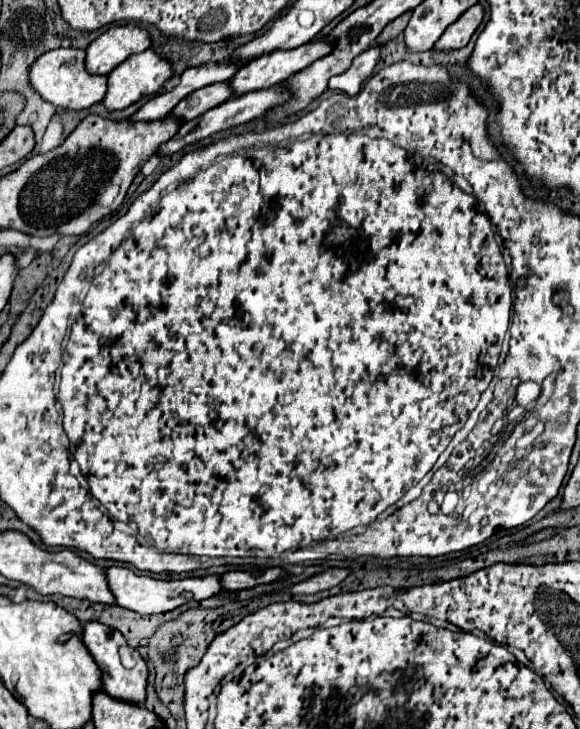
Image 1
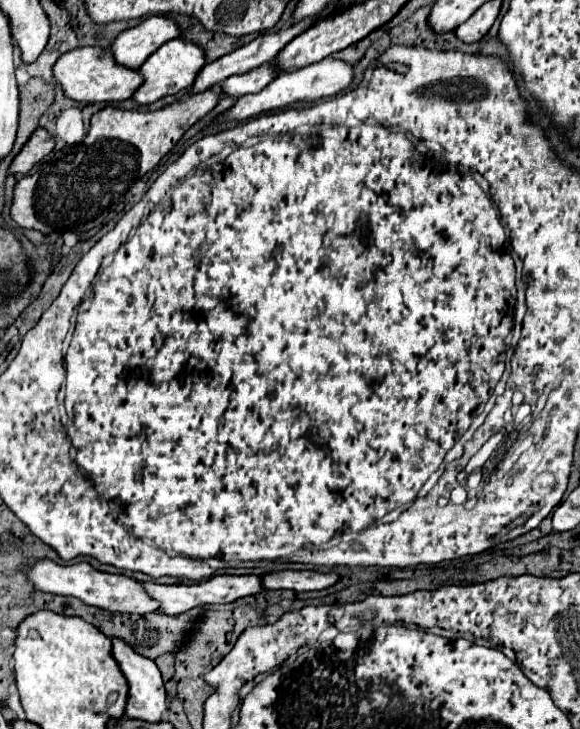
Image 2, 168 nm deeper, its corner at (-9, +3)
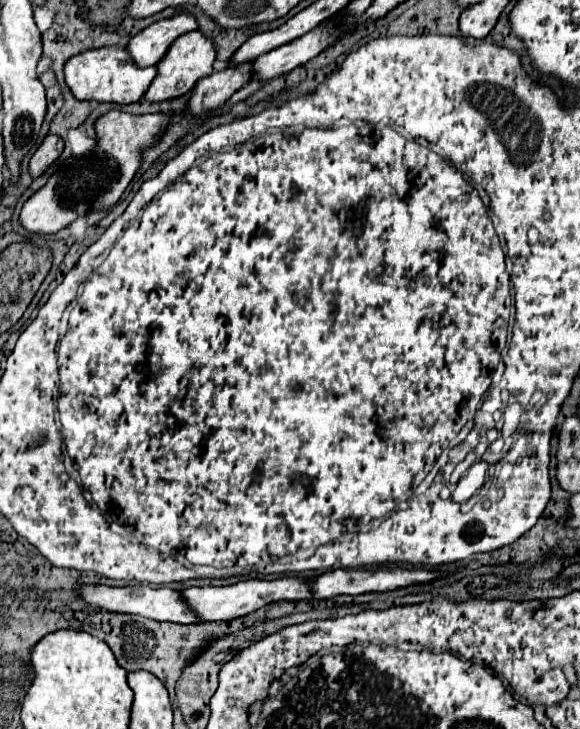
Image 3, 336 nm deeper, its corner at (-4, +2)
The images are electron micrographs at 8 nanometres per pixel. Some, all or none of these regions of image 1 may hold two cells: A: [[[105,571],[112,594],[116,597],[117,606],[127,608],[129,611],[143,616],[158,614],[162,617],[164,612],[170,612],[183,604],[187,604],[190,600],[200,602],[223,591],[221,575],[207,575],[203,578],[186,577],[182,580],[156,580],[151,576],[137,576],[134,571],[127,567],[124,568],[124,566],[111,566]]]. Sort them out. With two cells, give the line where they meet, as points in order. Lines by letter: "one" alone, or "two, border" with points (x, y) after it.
A: one

